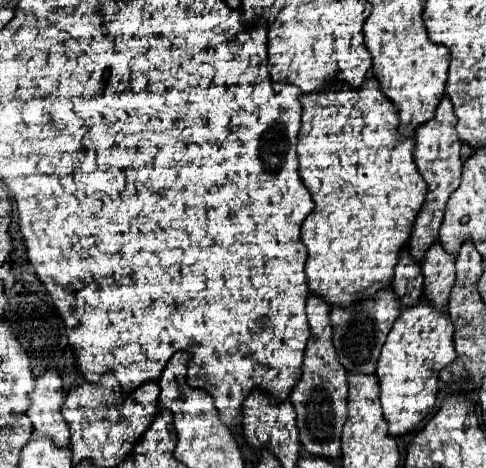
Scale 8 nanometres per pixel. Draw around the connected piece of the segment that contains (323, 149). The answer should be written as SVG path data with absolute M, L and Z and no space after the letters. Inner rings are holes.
M375 77L367 79L365 85L361 89L351 89L347 85L333 85L329 91L319 93L311 93L311 95L301 95L301 105L303 105L303 125L299 131L299 143L297 143L297 157L299 157L299 175L301 181L305 183L305 187L309 189L315 209L311 211L311 215L303 221L301 225L301 241L309 251L307 257L307 265L305 265L305 273L307 273L307 283L309 283L309 291L317 297L321 297L323 301L329 303L329 307L349 307L353 303L359 303L363 299L373 299L377 291L381 291L383 287L391 285L393 279L393 267L399 261L399 251L403 251L403 247L407 247L409 237L411 237L411 229L415 223L415 217L419 215L419 207L423 207L423 199L427 193L427 185L423 181L423 177L419 175L415 163L413 163L413 139L403 139L397 131L399 127L399 115L393 103L389 103L385 99L385 95L379 91L379 83Z

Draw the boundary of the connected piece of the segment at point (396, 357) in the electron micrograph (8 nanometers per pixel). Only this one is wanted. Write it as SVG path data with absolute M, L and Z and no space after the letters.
M421 299L415 307L401 311L377 361L379 399L383 407L383 419L389 423L389 435L401 437L411 433L435 407L437 399L437 373L455 361L453 349L453 323L449 315L439 313L427 299Z

